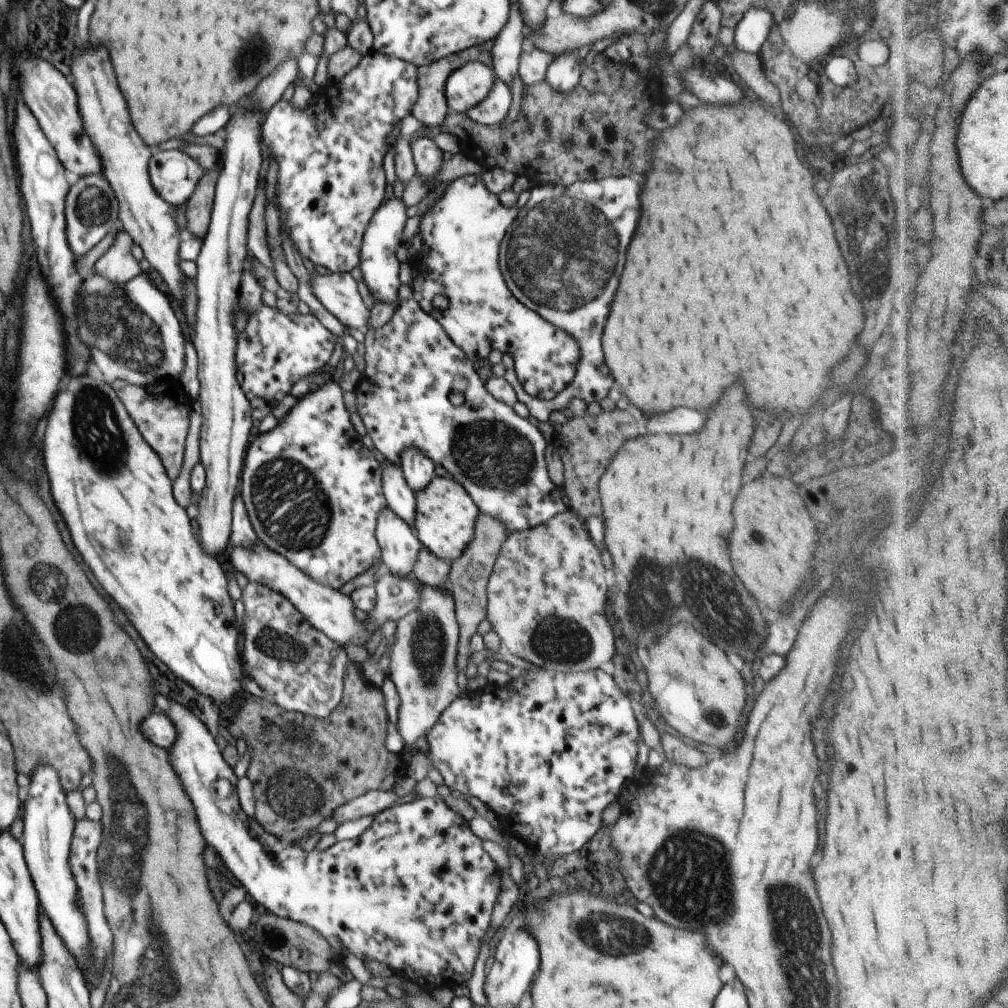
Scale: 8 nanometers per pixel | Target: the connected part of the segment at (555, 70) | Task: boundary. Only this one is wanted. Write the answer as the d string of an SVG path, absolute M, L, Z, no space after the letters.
M566 51L555 55L551 65L547 68L545 79L552 88L565 93L577 85L581 73L578 52Z

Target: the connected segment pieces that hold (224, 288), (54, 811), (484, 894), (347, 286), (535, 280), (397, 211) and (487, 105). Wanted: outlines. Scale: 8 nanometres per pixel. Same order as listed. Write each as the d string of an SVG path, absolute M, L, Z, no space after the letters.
M242 100L232 110L231 119L225 126L226 153L220 158L217 182L215 184L214 206L211 221L203 238L201 251L196 258L197 274L195 285L197 286L197 313L195 322L195 335L192 338L197 350L199 360L198 376L201 384L199 396L196 400L201 404L203 423L200 431L200 457L199 460L205 468L205 487L200 493L198 526L200 526L200 546L206 554L218 556L226 550L231 542L231 524L233 521L233 500L237 496L236 488L239 488L241 474L244 470L245 455L250 443L248 436L252 430L251 404L244 394L242 387L236 381L235 348L237 335L234 331L235 308L239 301L239 285L243 275L244 262L249 250L247 249L247 230L249 227L249 212L254 204L259 184L260 164L262 164L262 150L260 149L260 126L265 116L258 110L252 111Z
M39 765L32 771L32 774L31 783L22 792L22 803L25 804L23 837L21 840L23 853L38 893L42 911L48 915L48 918L54 924L58 936L62 938L72 956L77 960L77 965L81 968L85 980L85 974L91 969L93 957L91 956L90 937L88 936L86 919L77 903L77 886L69 863L75 817L68 808L66 792L61 787L55 768L48 765Z
M168 700L168 706L166 706L164 714L174 722L176 732L178 732L178 738L176 738L176 742L172 744L172 748L168 750L168 756L170 756L170 760L172 760L172 766L174 766L176 774L180 776L180 782L182 782L182 786L184 786L188 798L192 800L192 804L194 804L194 808L196 808L198 824L200 824L202 836L204 836L204 840L220 854L219 857L228 870L230 870L230 874L234 875L240 881L242 887L245 888L246 892L250 894L258 904L262 904L268 912L273 912L276 916L304 923L315 928L322 936L325 936L329 940L333 948L333 953L335 954L335 960L338 958L339 961L341 961L345 956L340 949L341 946L345 946L354 956L357 956L364 962L368 959L374 961L378 960L378 962L388 964L392 970L395 970L397 975L416 983L419 987L427 991L433 991L437 988L444 987L453 989L470 980L474 964L476 964L476 960L478 960L478 953L483 943L483 937L491 926L493 908L501 889L501 872L498 870L494 859L484 850L483 840L472 832L469 821L463 816L456 814L453 810L450 810L440 795L437 794L432 798L417 797L413 802L402 805L392 805L386 811L375 814L371 827L358 838L337 841L324 851L315 848L313 851L307 852L304 851L300 845L293 845L290 844L290 842L286 843L285 841L279 840L277 836L274 836L267 830L264 830L254 817L248 816L244 812L239 801L239 796L234 790L228 798L224 798L216 792L214 789L214 782L219 778L226 778L226 780L229 780L234 786L237 784L239 778L236 777L233 768L224 760L223 751L218 747L216 739L212 737L206 724L204 724L200 718L196 718L196 716L192 714L192 710L188 710L186 706L182 706L182 704L174 702L174 700Z
M350 273L319 274L309 278L314 296L348 328L368 329L369 309L364 304L357 281Z
M606 177L576 181L571 185L541 184L530 188L530 198L526 205L519 208L514 222L510 225L506 236L502 239L499 250L499 267L510 292L526 308L538 313L544 320L556 328L567 332L578 343L581 358L577 364L576 376L563 388L553 400L539 399L530 396L515 374L515 362L512 355L503 354L502 364L505 366L503 376L514 387L517 400L523 402L529 414L539 422L546 422L554 410L566 408L572 398L581 398L587 404L600 402L608 396L614 386L614 378L604 364L604 352L600 346L602 330L610 312L610 304L614 300L614 292L618 288L618 278L624 270L624 258L628 244L636 232L640 218L640 184L628 177Z
M394 196L384 199L372 215L363 234L359 267L362 270L363 281L368 285L376 303L395 304L400 301L398 298L398 288L401 285L398 279L400 262L396 259L396 248L403 243L403 230L409 219L406 210L407 206L402 198Z
M496 76L488 96L466 113L478 124L500 126L504 118L508 116L510 106L512 106L512 93L509 86Z

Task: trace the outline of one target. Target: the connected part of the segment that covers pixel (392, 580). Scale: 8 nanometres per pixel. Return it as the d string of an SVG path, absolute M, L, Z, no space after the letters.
M385 570L378 573L380 579L374 584L377 601L368 613L368 619L362 622L368 633L380 630L384 622L396 622L410 611L418 608L421 596L416 578L402 579L392 576Z

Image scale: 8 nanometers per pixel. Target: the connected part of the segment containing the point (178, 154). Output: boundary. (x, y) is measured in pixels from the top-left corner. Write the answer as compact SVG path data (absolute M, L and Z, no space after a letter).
M179 149L153 151L149 160L152 186L172 206L186 204L205 170Z

